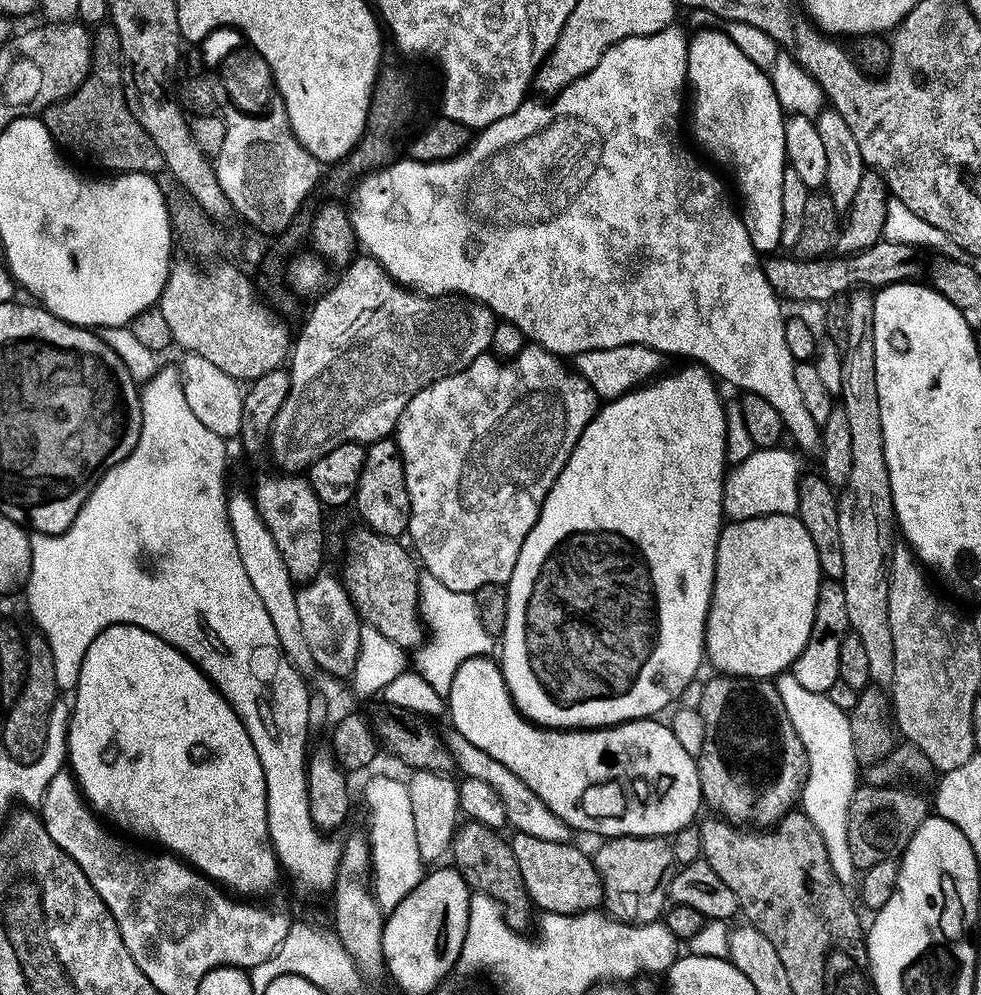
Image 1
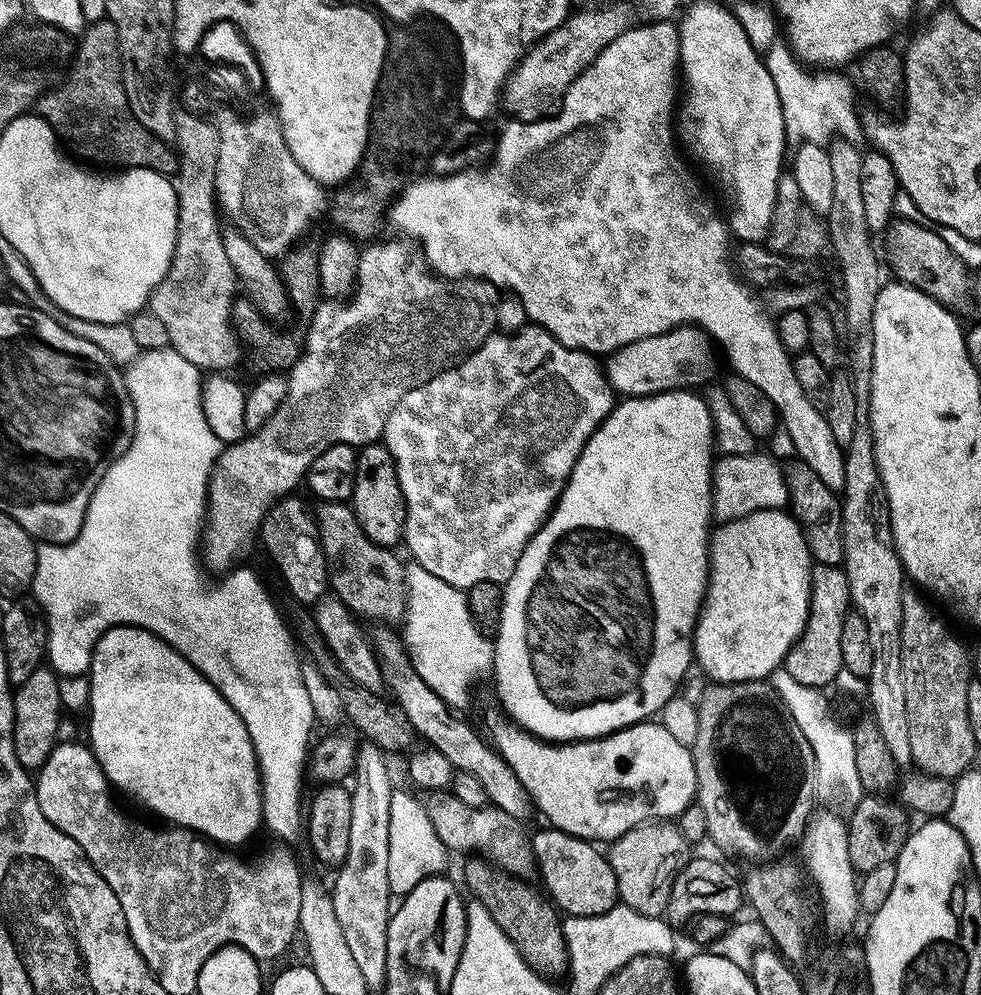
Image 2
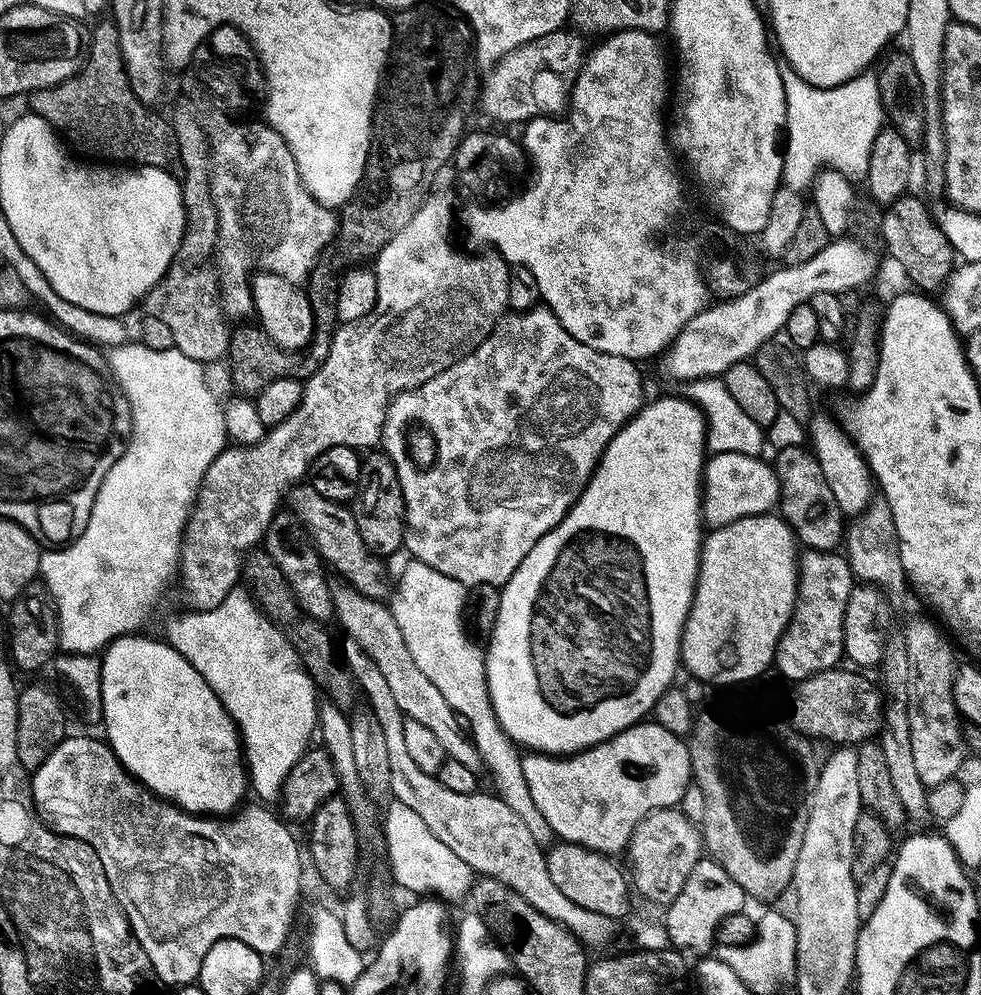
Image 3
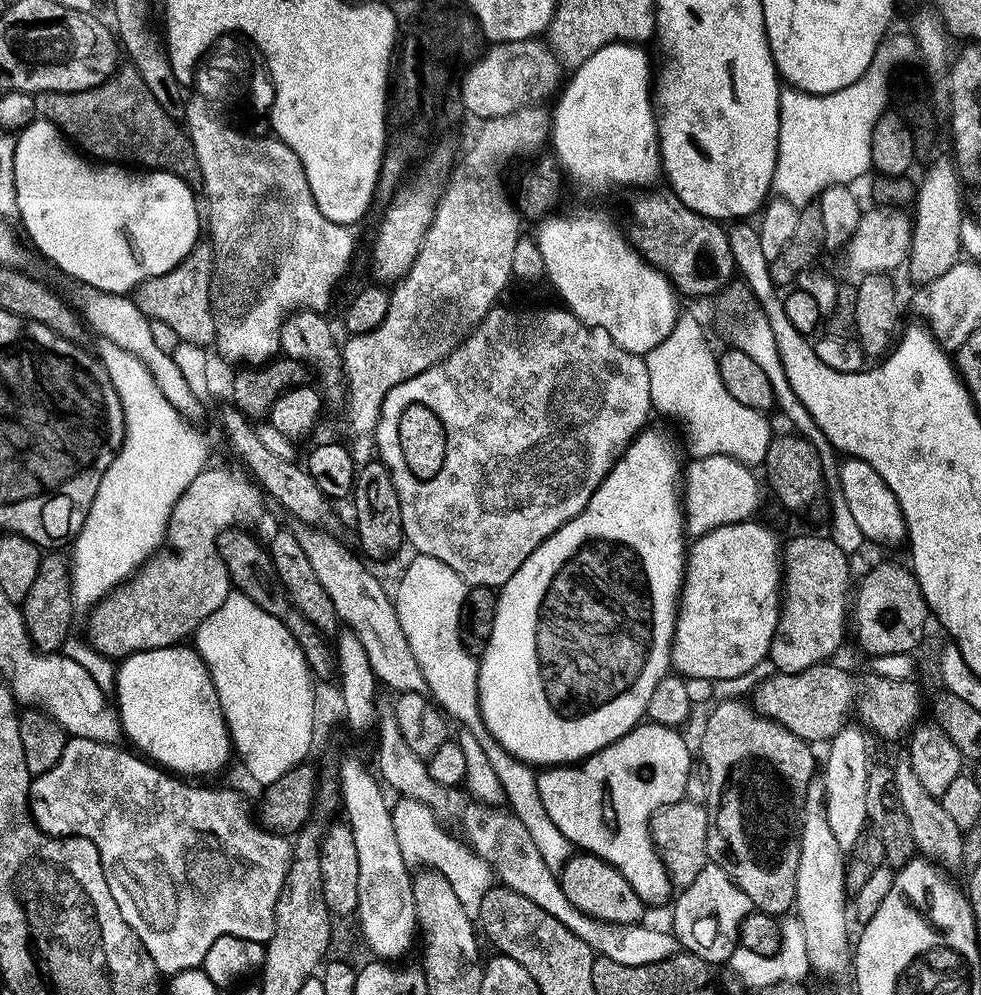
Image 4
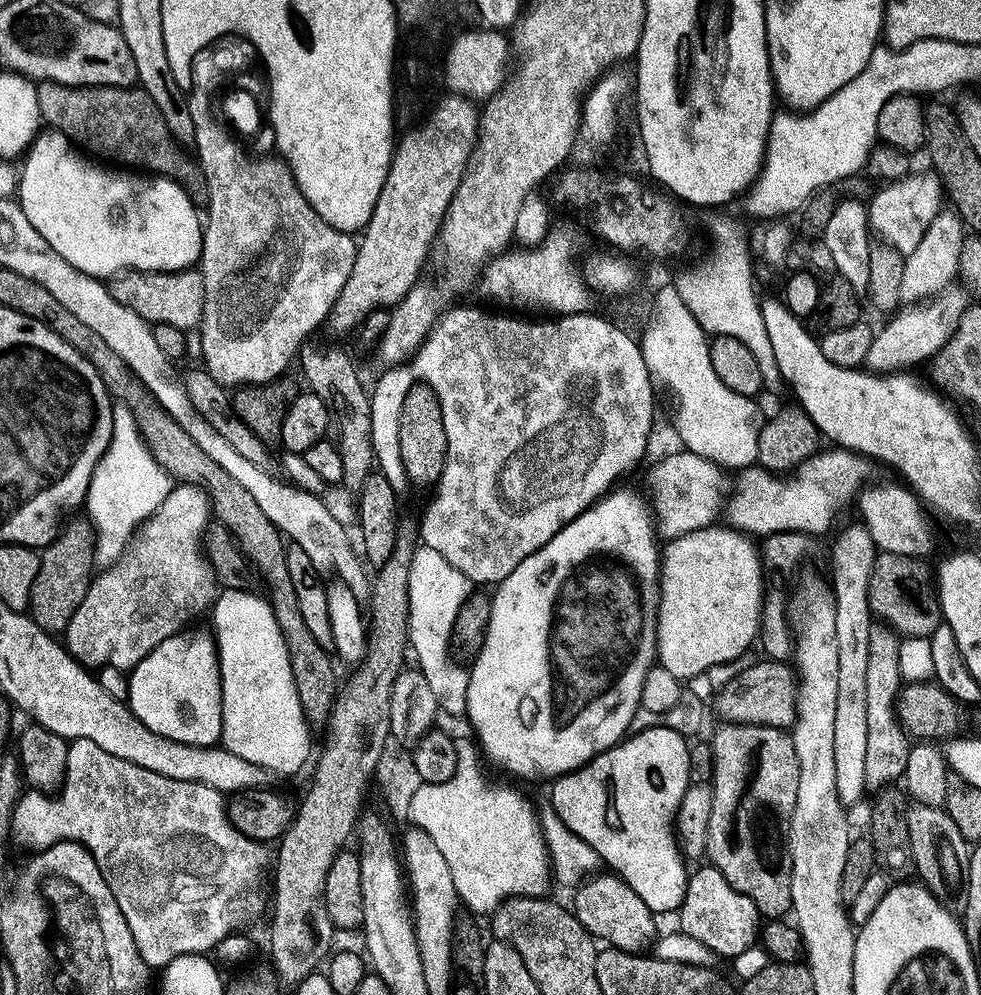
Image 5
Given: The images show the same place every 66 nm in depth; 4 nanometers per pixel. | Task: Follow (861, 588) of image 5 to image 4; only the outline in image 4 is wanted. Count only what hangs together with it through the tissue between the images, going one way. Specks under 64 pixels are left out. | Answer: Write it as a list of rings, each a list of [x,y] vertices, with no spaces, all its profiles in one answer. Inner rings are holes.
[[[847,724],[829,743],[830,750],[822,762],[821,783],[825,788],[825,808],[827,824],[835,841],[843,852],[851,851],[854,842],[860,840],[867,825],[866,814],[866,778],[868,761],[867,733],[856,724]],[[824,772],[824,774],[823,774]],[[864,827],[864,829],[862,829]]]

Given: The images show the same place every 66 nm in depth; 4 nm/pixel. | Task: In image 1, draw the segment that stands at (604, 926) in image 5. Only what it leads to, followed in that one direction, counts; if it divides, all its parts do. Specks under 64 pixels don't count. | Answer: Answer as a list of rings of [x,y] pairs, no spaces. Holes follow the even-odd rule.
[[[516,832],[510,840],[518,870],[522,874],[524,888],[533,905],[541,908],[541,913],[557,912],[563,916],[575,916],[578,912],[599,909],[605,903],[604,883],[595,859],[588,856],[576,842],[548,842],[546,838],[534,838],[525,832]]]

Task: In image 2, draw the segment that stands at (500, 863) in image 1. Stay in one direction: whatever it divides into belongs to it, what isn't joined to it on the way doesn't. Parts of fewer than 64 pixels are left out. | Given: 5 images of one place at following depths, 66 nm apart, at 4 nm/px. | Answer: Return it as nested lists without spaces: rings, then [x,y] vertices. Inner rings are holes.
[[[468,858],[465,860],[468,861],[464,864],[464,884],[472,891],[471,899],[475,903],[486,906],[490,918],[494,918],[494,922],[498,922],[498,926],[504,931],[506,938],[510,938],[510,942],[514,942],[514,946],[520,951],[524,961],[536,973],[545,978],[560,976],[563,972],[565,975],[569,971],[568,946],[564,943],[564,926],[557,909],[539,891],[536,893],[528,885],[528,882],[520,878],[513,878],[508,874],[502,874],[501,869],[497,868],[495,864],[483,858]]]

